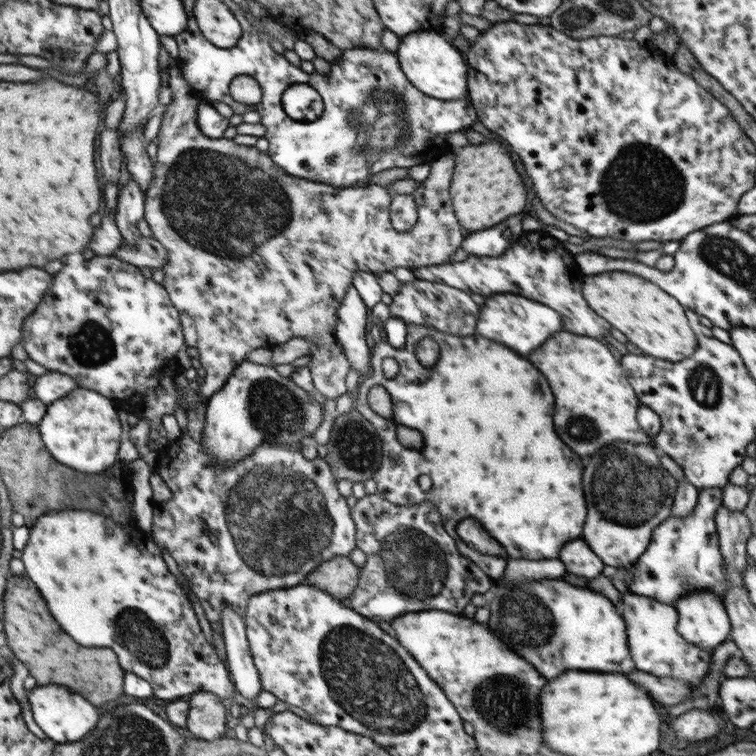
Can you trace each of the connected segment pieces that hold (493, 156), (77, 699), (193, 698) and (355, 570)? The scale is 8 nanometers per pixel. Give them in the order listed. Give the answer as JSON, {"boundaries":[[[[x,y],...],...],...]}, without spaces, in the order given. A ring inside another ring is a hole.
{"boundaries":[[[[485,139],[478,146],[464,146],[456,156],[450,196],[456,218],[466,230],[484,230],[523,210],[528,198],[521,174],[516,172],[512,158],[502,143]]],[[[36,686],[27,691],[29,705],[31,706],[34,722],[40,726],[47,738],[58,742],[58,744],[68,744],[83,740],[90,736],[97,728],[100,720],[98,710],[84,700],[80,694],[72,694],[64,686]]],[[[200,690],[190,695],[185,733],[204,741],[226,738],[231,733],[226,725],[228,703],[216,694]]],[[[334,556],[312,571],[303,581],[328,592],[337,600],[345,600],[356,589],[361,568],[346,556]]]]}

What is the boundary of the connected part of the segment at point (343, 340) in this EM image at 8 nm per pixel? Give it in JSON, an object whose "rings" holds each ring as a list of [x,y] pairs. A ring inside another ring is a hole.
{"rings":[[[353,283],[348,286],[348,292],[338,306],[337,320],[336,337],[343,346],[347,360],[359,376],[370,373],[372,349],[366,341],[366,323],[370,320],[370,315]]]}

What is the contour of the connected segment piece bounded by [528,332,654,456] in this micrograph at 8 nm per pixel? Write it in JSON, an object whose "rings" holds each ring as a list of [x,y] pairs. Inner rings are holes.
{"rings":[[[558,332],[552,338],[548,338],[544,342],[544,346],[540,346],[532,354],[528,354],[528,360],[546,376],[546,380],[548,380],[554,396],[556,396],[556,414],[554,414],[556,432],[576,454],[590,456],[614,440],[654,446],[654,439],[640,427],[636,419],[636,412],[638,412],[641,402],[636,398],[632,386],[628,384],[628,380],[624,376],[620,362],[612,356],[608,346],[604,346],[602,342],[598,342],[594,338]]]}

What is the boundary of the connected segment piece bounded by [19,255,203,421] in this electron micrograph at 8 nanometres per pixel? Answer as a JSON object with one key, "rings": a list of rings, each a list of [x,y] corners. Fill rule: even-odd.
{"rings":[[[87,255],[81,264],[78,266],[64,266],[58,274],[56,274],[56,286],[52,286],[52,290],[48,290],[48,298],[44,298],[44,302],[40,302],[40,314],[36,314],[36,318],[28,318],[28,338],[24,338],[24,342],[20,340],[20,343],[26,352],[28,352],[28,358],[38,362],[44,366],[48,371],[58,372],[60,374],[70,375],[80,386],[88,388],[88,390],[99,391],[100,394],[106,398],[116,398],[118,401],[126,404],[132,411],[140,409],[140,418],[148,419],[148,421],[154,420],[154,418],[162,418],[162,415],[168,413],[174,414],[181,400],[185,410],[190,409],[194,403],[198,403],[203,397],[197,393],[197,390],[193,384],[186,388],[178,390],[176,388],[176,382],[174,378],[182,373],[182,367],[176,361],[176,352],[182,349],[184,346],[185,338],[183,330],[181,329],[179,320],[179,311],[174,308],[174,304],[170,300],[167,290],[155,282],[152,278],[148,278],[142,273],[142,270],[134,266],[132,263],[128,263],[114,255],[110,256],[98,256]]]}

